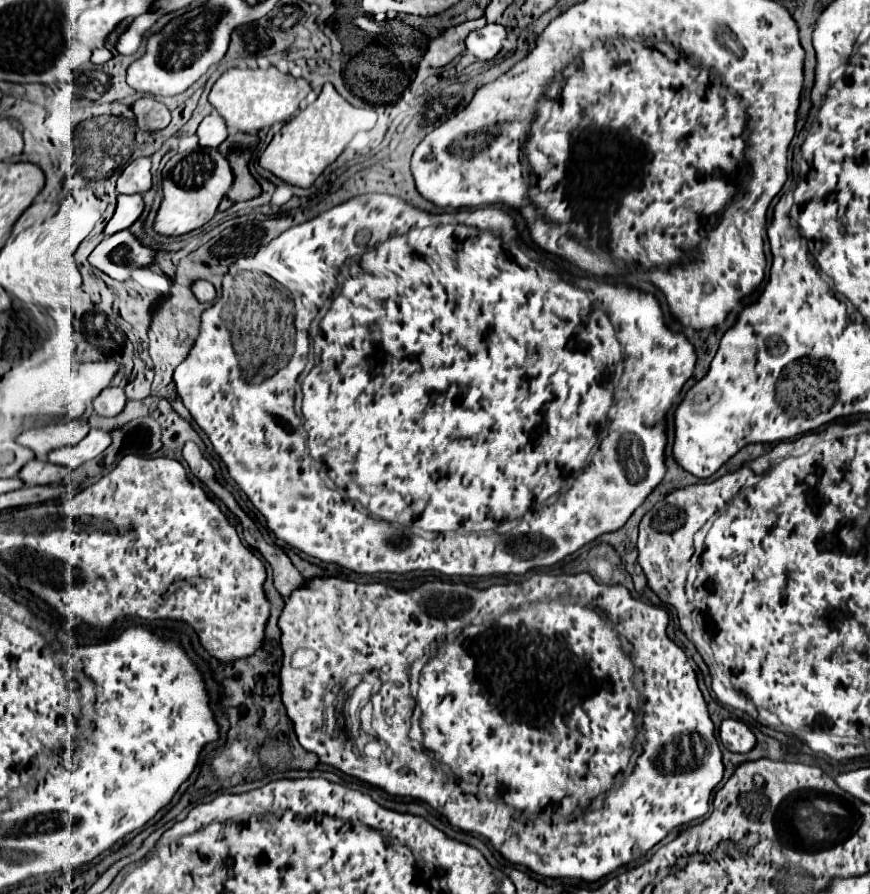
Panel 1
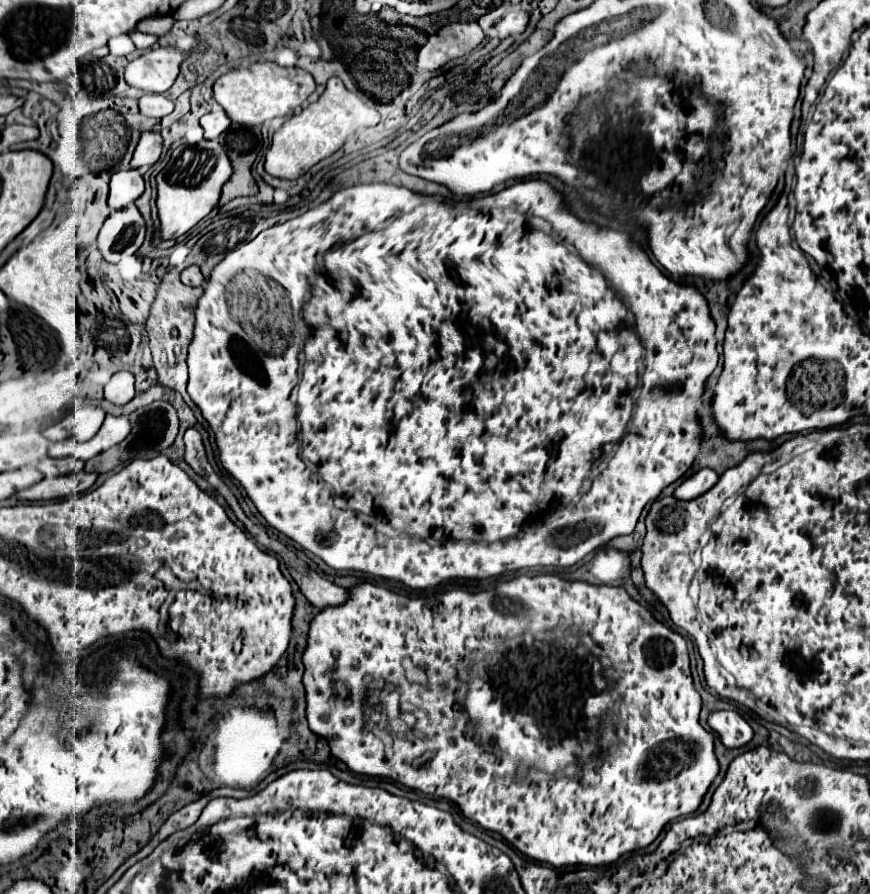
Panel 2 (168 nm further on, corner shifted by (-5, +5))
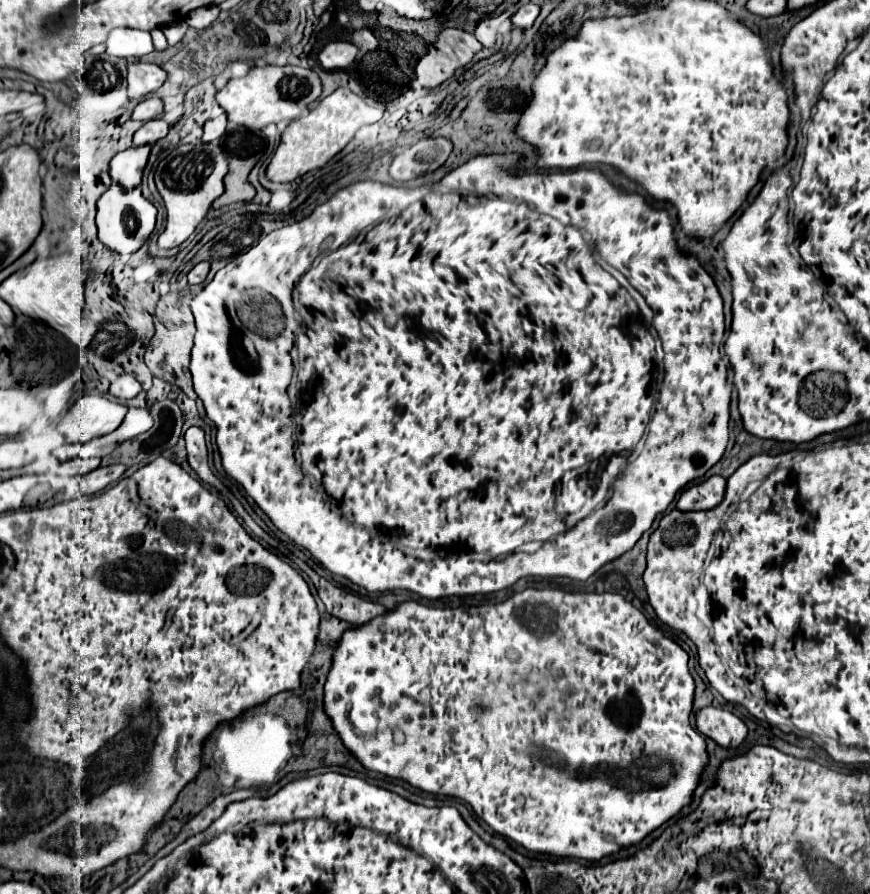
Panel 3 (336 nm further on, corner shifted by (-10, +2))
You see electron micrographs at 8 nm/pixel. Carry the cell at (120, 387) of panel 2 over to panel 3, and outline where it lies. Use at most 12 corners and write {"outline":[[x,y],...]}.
{"outline":[[132,375],[112,381],[110,393],[118,399],[132,399],[140,383]]}

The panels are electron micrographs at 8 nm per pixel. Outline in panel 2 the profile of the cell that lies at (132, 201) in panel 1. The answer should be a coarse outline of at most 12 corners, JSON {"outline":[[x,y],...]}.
{"outline":[[143,172],[111,176],[109,208],[125,210],[143,194]]}

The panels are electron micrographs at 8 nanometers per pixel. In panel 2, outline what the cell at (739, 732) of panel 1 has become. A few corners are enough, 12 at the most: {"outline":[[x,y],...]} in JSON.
{"outline":[[729,710],[709,716],[709,726],[727,748],[741,748],[753,738],[743,716]]}

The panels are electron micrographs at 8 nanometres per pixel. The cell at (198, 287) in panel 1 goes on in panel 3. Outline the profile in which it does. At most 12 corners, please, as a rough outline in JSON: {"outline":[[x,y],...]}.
{"outline":[[200,261],[188,273],[188,283],[198,285],[210,271],[208,261]]}

